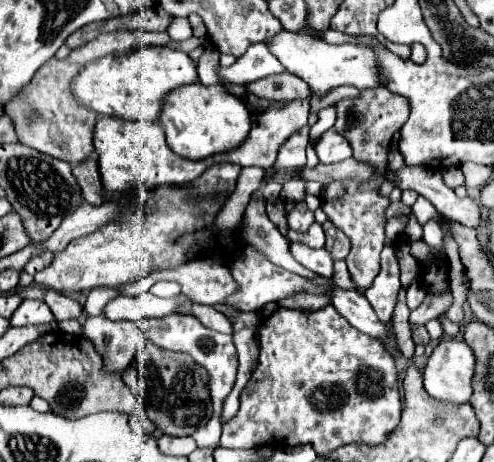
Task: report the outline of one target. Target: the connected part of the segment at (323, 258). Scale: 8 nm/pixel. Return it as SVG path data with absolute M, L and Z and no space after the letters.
M290 244L290 254L294 256L296 262L300 262L304 268L312 270L314 274L320 276L332 276L332 258L330 254L322 250L312 250L306 244Z

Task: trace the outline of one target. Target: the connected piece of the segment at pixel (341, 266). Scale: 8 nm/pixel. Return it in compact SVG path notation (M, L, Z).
M344 260L334 262L334 276L332 276L332 278L334 278L334 282L336 282L340 288L344 288L344 290L356 290L356 284L352 282L350 272L348 272Z

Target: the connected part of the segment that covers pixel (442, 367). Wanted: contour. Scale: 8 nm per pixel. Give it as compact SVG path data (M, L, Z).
M446 338L434 348L434 352L430 354L430 358L426 362L424 388L436 400L466 404L472 398L474 368L476 368L476 356L474 356L472 348L462 338Z

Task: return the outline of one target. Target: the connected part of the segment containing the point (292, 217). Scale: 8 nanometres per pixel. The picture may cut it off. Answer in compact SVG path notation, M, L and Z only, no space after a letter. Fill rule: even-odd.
M300 200L294 204L294 208L288 212L288 226L296 228L298 232L302 232L306 226L310 226L314 222L314 214L306 208L306 202Z

